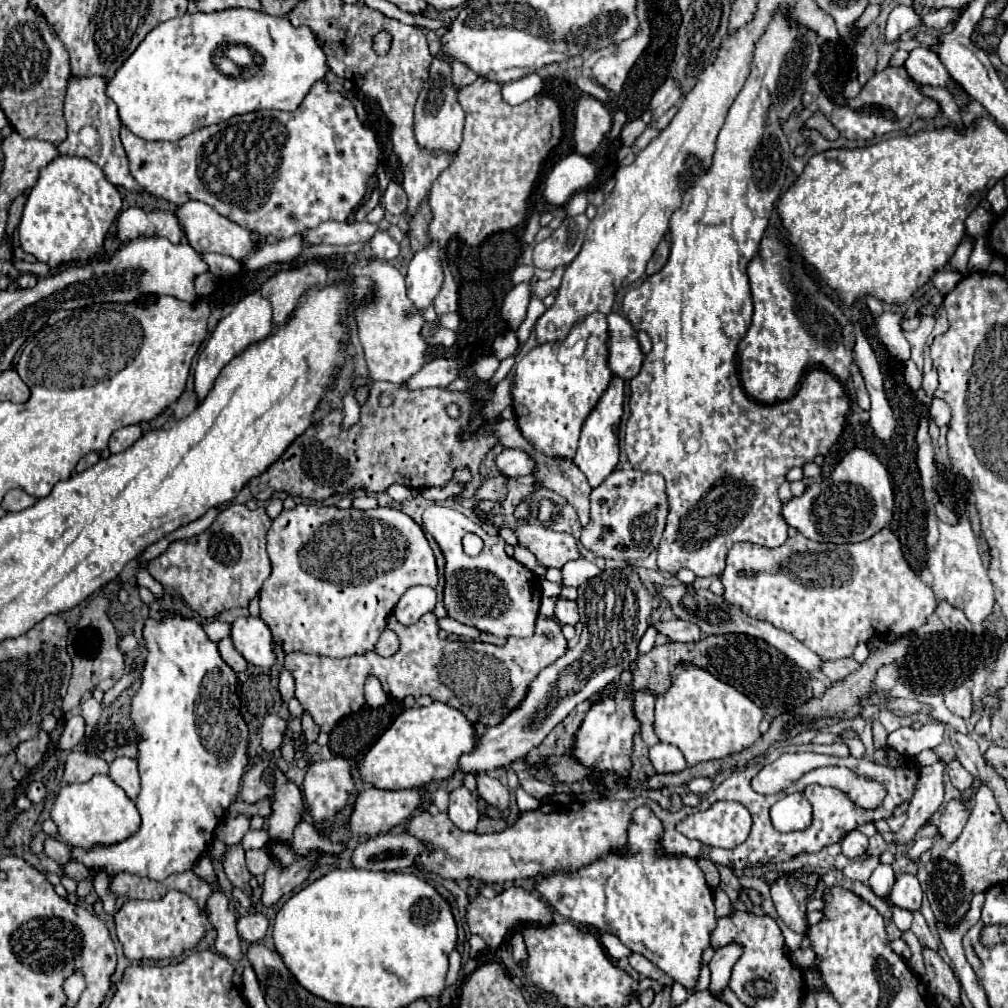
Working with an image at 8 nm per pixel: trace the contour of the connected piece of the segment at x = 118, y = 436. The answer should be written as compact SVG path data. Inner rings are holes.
M126 425L118 429L112 439L110 439L110 451L112 453L122 453L126 451L132 443L136 443L142 437L142 427L140 425Z

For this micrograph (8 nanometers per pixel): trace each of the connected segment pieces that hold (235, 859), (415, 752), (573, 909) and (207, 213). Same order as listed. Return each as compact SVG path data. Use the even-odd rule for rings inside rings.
M230 845L228 853L224 855L224 871L226 871L226 877L230 879L230 883L238 889L242 889L248 897L252 897L252 887L248 885L250 881L250 871L246 869L246 863L244 863L244 849L242 845Z
M446 703L412 707L402 711L380 739L358 761L362 781L378 789L420 789L426 783L448 779L456 773L458 757L474 747L478 739L474 723Z
M646 805L632 811L632 819L628 825L628 843L620 853L608 853L576 871L558 871L554 875L542 877L534 883L540 897L554 907L562 917L572 919L582 925L592 925L602 933L616 935L622 943L628 943L632 953L640 953L652 963L656 963L666 975L670 975L676 983L686 989L692 989L700 975L702 951L710 947L710 933L716 927L714 915L714 899L712 889L704 881L702 869L694 859L686 855L668 855L660 849L664 827L662 821L654 815L654 811Z
M188 201L184 205L178 205L174 215L178 217L178 223L182 225L186 237L188 237L188 243L198 251L198 253L224 253L224 255L230 255L234 257L236 261L242 261L252 249L254 249L254 243L250 239L250 233L232 223L230 219L222 217L216 209L212 209L210 205L202 203L202 201Z

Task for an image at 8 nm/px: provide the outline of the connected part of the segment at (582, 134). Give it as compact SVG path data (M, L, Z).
M582 95L576 103L576 151L590 155L612 127L612 113L602 101Z

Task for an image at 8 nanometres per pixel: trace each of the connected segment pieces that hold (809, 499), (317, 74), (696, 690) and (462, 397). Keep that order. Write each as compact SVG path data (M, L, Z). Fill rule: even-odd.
M856 447L836 465L828 479L812 483L802 497L792 497L782 515L804 537L822 543L866 541L892 521L894 491L886 467L866 449Z
M224 9L196 15L186 13L182 17L160 23L146 35L138 49L108 81L106 95L116 103L120 121L134 135L146 141L178 141L188 133L226 121L234 115L262 109L296 111L310 87L318 79L324 79L326 71L326 55L318 47L314 33L308 27L292 27L286 17L272 17L252 9ZM224 45L244 45L252 53L252 65L242 67L238 77L218 77L218 67L212 63L212 55L218 47Z
M678 663L670 677L670 689L656 697L654 731L660 741L676 745L690 767L738 753L760 737L758 725L764 717L762 709L732 685L708 675L702 667L692 667L692 663Z
M380 381L372 385L370 397L366 405L362 407L360 421L344 431L340 427L342 421L342 411L334 409L330 415L326 415L320 423L314 423L310 429L306 429L300 437L292 441L292 445L280 455L276 463L272 463L262 475L252 477L248 487L258 501L268 501L274 493L288 493L290 497L302 497L302 499L314 499L314 501L324 501L330 495L336 493L352 493L352 491L370 491L370 493L380 493L386 491L392 483L400 483L410 489L422 489L422 487L444 487L456 469L468 467L472 471L472 481L468 481L462 489L462 497L470 499L474 491L480 487L480 473L478 465L496 445L496 437L488 431L480 433L470 433L468 435L468 419L470 419L470 407L472 399L468 393L458 393L458 391L444 391L438 387L428 387L428 389L416 389L416 391L406 391L394 383ZM386 393L392 397L392 403L388 407L380 405L380 395ZM450 403L456 403L460 407L460 417L452 419L446 415L446 407Z

